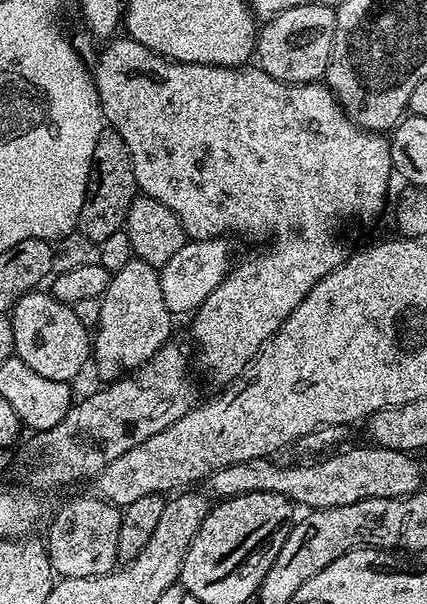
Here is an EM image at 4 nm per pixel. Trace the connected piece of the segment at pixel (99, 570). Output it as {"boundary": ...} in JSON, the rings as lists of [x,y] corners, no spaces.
{"boundary":[[[97,495],[74,497],[58,509],[50,521],[50,534],[44,537],[46,554],[50,557],[51,570],[59,578],[99,577],[113,573],[119,564],[116,539],[120,539],[119,506],[102,500]]]}

